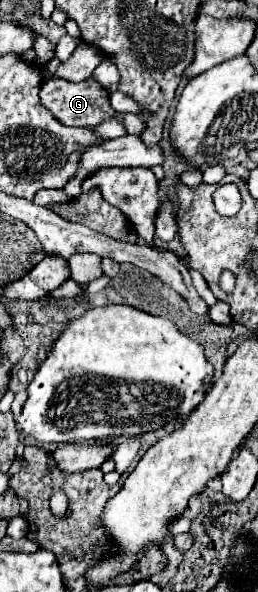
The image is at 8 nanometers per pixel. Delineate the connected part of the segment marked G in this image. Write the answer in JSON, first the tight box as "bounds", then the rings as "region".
{"bounds":[40,74,116,126],"region":[[[50,74],[40,90],[40,102],[66,126],[98,126],[104,120],[110,120],[116,112],[110,106],[110,94],[94,78],[84,82],[68,82],[64,78]]]}

